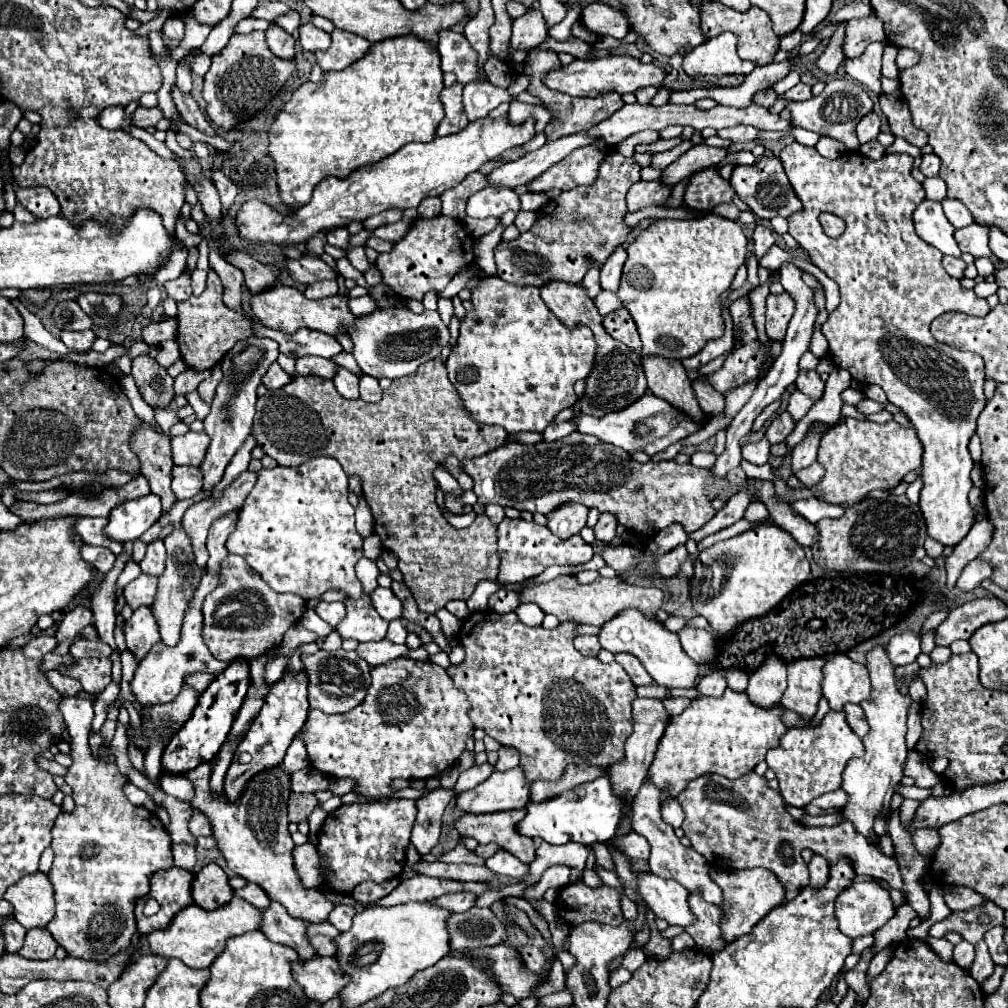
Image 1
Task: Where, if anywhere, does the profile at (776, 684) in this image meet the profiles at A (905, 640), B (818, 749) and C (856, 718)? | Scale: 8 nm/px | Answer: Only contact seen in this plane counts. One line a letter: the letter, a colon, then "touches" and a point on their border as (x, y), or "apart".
A: apart
B: apart
C: apart

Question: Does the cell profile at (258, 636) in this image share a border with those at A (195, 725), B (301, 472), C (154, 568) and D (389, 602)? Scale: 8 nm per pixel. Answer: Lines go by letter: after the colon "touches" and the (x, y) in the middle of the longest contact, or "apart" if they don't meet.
A: touches (240, 656)
B: touches (264, 580)
C: apart
D: apart

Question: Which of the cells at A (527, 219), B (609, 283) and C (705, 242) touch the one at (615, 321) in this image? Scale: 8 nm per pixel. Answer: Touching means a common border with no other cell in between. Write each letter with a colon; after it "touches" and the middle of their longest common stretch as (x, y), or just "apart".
A: apart
B: apart
C: touches (635, 326)

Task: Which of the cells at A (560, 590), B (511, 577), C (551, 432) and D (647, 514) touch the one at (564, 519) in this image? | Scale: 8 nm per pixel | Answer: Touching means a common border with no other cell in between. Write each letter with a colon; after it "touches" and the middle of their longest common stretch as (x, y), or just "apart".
A: apart
B: touches (557, 535)
C: apart
D: touches (567, 503)

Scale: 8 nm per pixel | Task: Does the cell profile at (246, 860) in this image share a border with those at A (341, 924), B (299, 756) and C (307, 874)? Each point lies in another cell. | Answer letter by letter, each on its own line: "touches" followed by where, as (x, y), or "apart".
A: touches (329, 913)
B: touches (284, 768)
C: touches (296, 872)

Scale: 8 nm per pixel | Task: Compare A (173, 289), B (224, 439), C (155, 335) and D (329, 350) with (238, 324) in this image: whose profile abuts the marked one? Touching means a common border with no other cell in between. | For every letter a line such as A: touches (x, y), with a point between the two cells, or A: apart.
A: touches (183, 300)
B: touches (234, 345)
C: touches (176, 328)
D: touches (252, 326)

